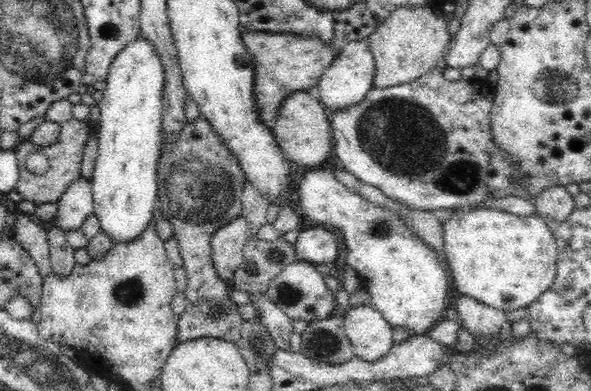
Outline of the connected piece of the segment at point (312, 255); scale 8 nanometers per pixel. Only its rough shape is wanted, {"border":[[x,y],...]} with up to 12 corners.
{"border":[[304,228],[293,243],[298,261],[331,264],[334,234]]}

